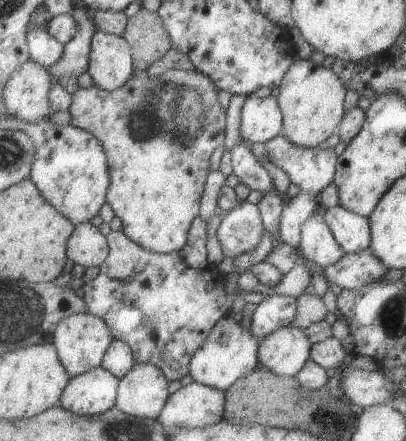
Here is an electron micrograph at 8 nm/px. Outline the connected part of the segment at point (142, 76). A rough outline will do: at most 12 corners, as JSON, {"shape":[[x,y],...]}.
{"shape":[[198,70],[78,87],[132,241],[179,252],[226,141]]}

